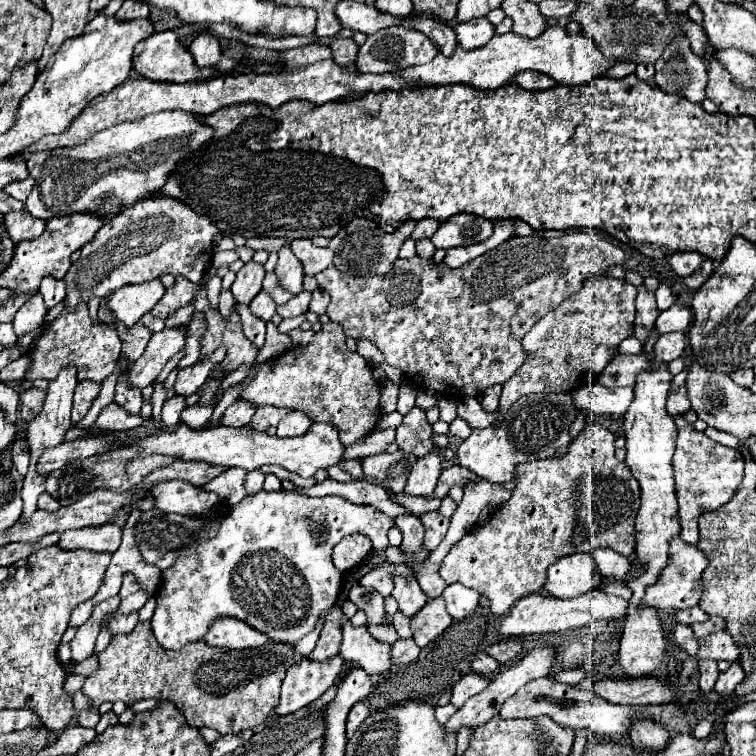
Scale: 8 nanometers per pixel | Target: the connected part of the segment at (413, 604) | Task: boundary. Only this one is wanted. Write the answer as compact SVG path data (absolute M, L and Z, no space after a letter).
M394 576L392 580L394 580L392 596L400 604L400 612L406 616L414 616L428 602L428 596L420 590L420 586L414 578Z

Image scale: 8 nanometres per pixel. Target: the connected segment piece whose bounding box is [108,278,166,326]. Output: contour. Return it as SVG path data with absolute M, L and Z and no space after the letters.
M158 278L144 284L122 286L110 296L108 310L114 310L116 318L126 326L134 326L134 322L138 322L160 302L164 292L166 288Z

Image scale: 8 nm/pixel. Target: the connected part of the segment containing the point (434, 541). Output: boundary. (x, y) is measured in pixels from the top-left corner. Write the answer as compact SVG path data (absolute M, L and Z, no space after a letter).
M428 512L420 516L422 524L426 526L426 536L424 536L424 546L426 550L434 550L446 536L450 520L444 518L440 512Z

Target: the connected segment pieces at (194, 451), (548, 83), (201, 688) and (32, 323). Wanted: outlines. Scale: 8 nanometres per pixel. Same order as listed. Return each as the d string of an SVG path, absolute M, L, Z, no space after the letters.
M186 424L178 426L174 432L160 432L152 438L140 438L132 442L132 446L142 446L144 454L166 454L166 456L178 456L180 460L204 460L214 466L238 466L244 470L256 470L264 464L276 464L286 468L288 472L294 472L302 478L310 478L316 474L316 470L328 470L334 464L342 462L344 446L338 438L338 430L332 424L312 424L310 430L296 438L278 438L270 436L266 432L256 432L250 428L226 428L216 426L210 430L192 430Z
M516 74L516 78L512 78L514 84L518 84L524 90L544 90L544 88L552 88L556 82L552 82L552 78L544 78L544 74Z
M138 622L132 632L116 634L110 646L98 654L100 670L86 678L82 690L92 698L96 708L102 702L116 700L126 704L146 698L170 700L190 726L214 728L220 734L238 734L264 722L276 708L288 666L304 660L292 644L270 640L266 646L254 650L212 648L200 640L172 652L156 642L150 622Z
M36 294L34 298L30 298L18 312L16 312L16 318L14 318L14 332L16 336L24 336L36 328L42 326L44 322L44 316L46 316L46 306L44 306L44 300L40 294Z

